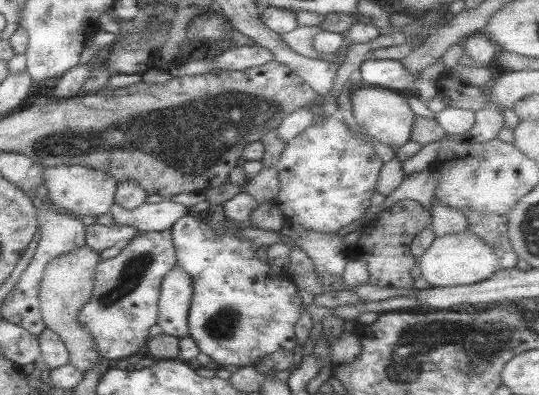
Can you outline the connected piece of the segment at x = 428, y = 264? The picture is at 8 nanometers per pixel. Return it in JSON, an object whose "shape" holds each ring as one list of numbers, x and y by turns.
{"shape":[[468,230,435,237,427,250,416,259,416,263,420,278,426,280,431,287,470,285,485,280,498,269,495,253,486,242]]}

